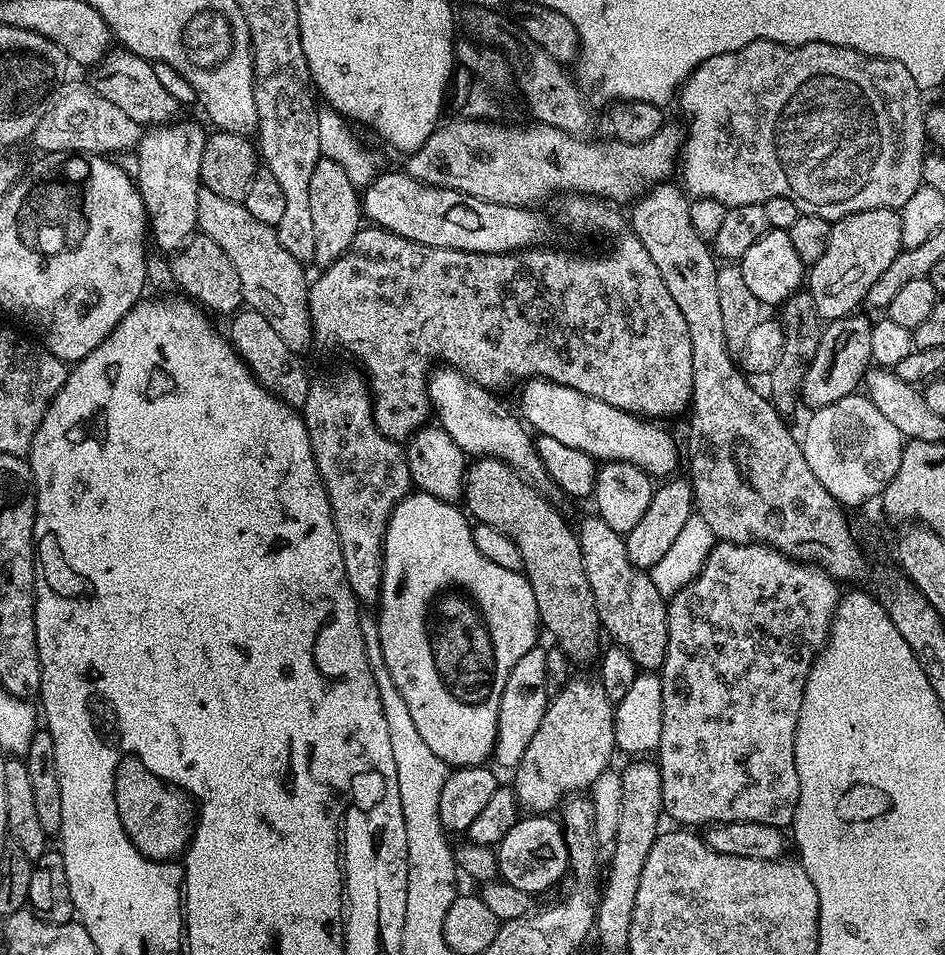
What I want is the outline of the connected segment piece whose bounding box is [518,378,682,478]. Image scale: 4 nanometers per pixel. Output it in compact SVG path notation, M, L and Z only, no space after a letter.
M532 378L521 388L524 389L520 392L519 415L525 425L539 435L574 446L574 450L590 454L597 462L618 460L633 464L653 478L668 478L677 471L676 463L682 460L681 449L680 452L676 449L675 438L659 428L656 425L659 423L590 398L590 394L582 394L582 390L558 382Z

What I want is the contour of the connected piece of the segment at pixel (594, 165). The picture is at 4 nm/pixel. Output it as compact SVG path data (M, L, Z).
M459 118L441 123L422 142L418 151L407 157L406 171L414 180L430 187L449 188L486 202L501 203L504 206L531 209L540 206L543 200L551 198L555 192L563 194L583 194L603 198L624 206L635 202L656 184L663 184L668 176L677 171L678 161L684 147L685 133L672 122L666 122L646 142L641 144L595 144L592 138L570 135L566 130L558 130L549 124L488 124L484 118Z

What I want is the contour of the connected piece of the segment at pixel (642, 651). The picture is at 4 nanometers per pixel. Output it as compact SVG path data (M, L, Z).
M591 514L576 528L576 537L584 555L586 579L590 582L590 590L594 594L594 602L598 610L601 629L612 635L611 643L617 648L626 650L630 658L634 658L637 669L652 674L664 665L666 658L666 642L668 641L668 605L666 598L658 594L658 586L654 586L651 575L643 568L635 568L630 562L630 554L626 554L624 536L616 532L599 514Z

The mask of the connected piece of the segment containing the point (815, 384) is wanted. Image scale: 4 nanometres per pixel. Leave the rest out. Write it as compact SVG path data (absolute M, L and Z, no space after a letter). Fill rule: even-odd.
M861 314L844 316L840 320L830 320L823 325L818 342L818 354L814 354L814 362L810 362L810 370L806 370L806 378L800 387L799 399L815 410L822 406L830 406L830 402L838 402L838 398L853 395L861 387L869 367L870 330L873 321Z

